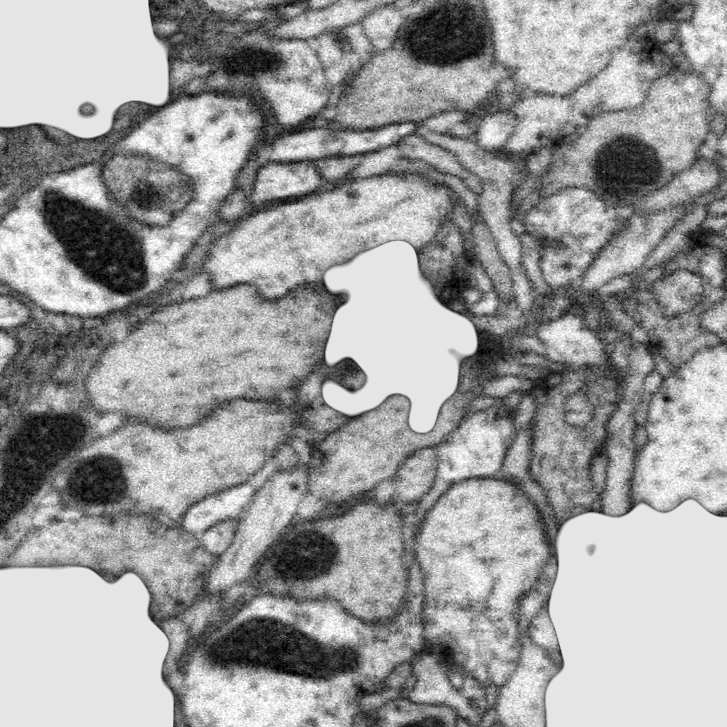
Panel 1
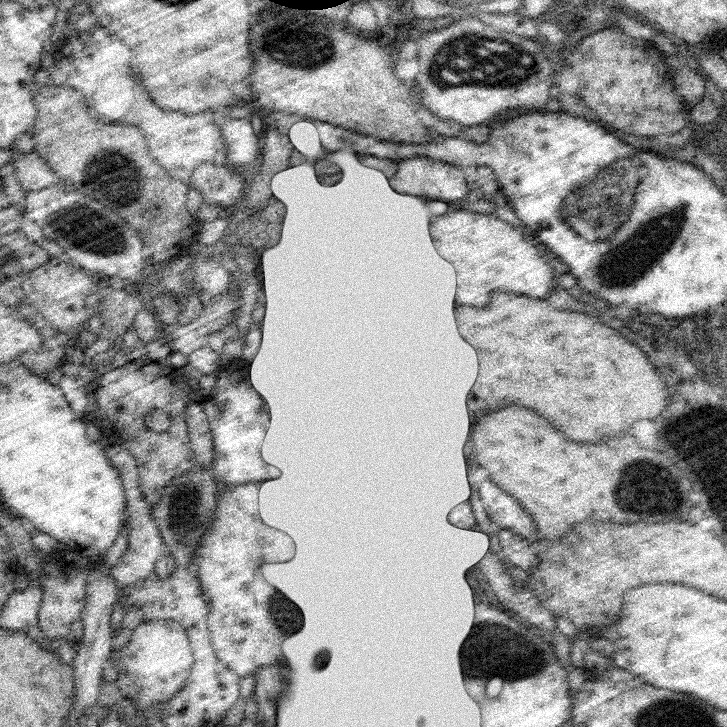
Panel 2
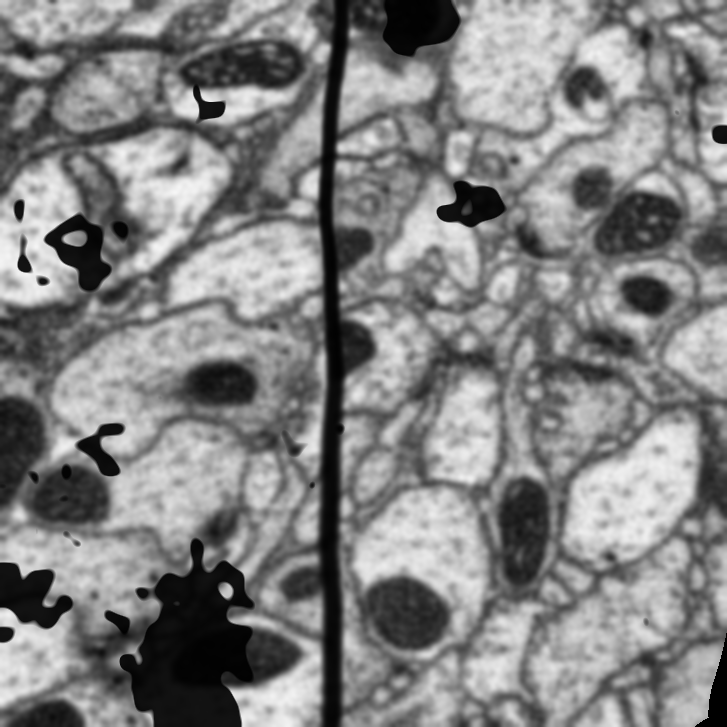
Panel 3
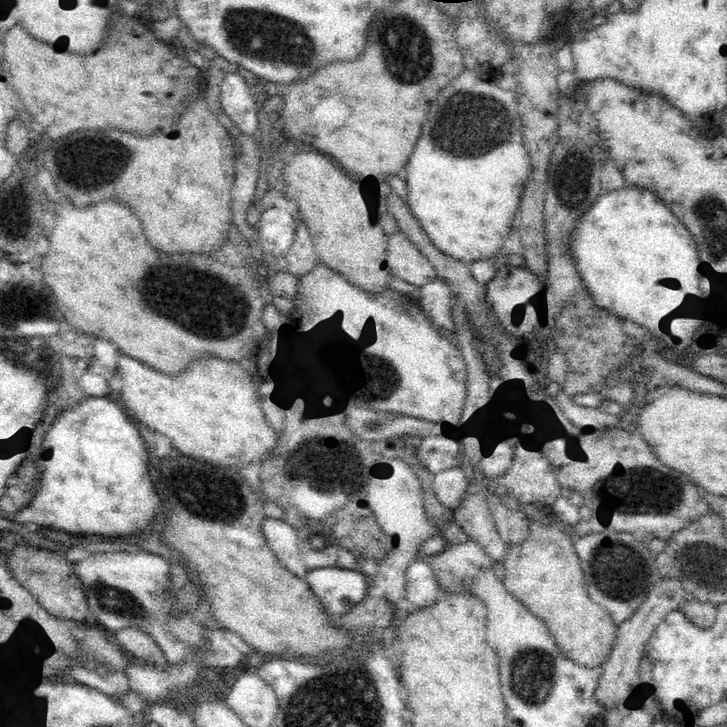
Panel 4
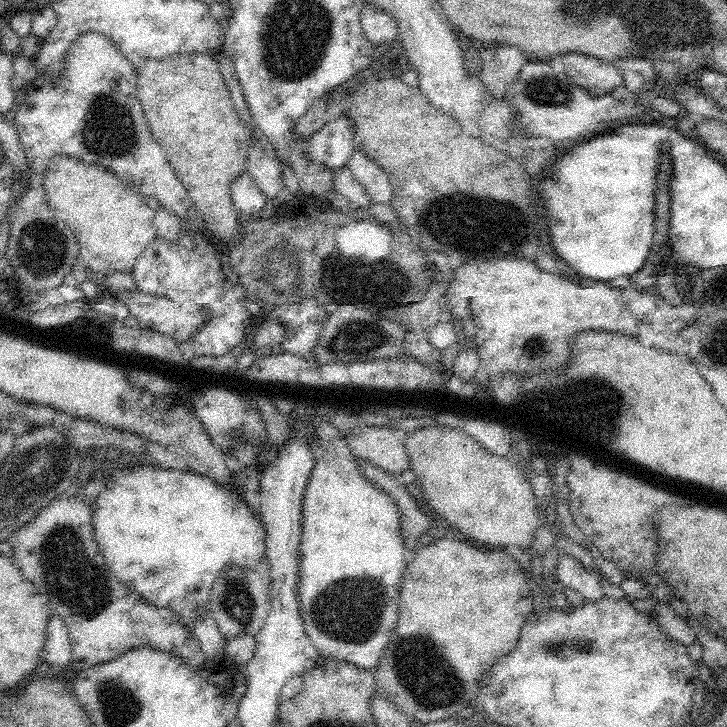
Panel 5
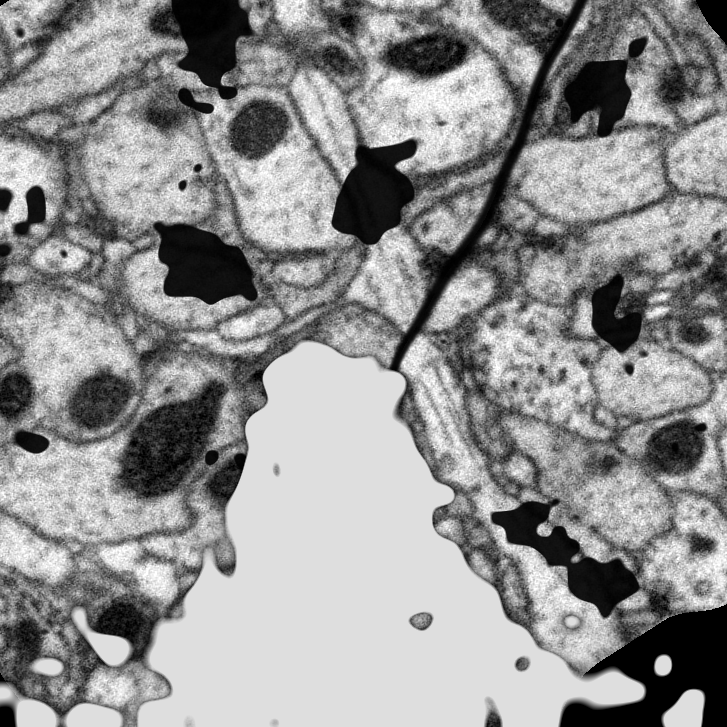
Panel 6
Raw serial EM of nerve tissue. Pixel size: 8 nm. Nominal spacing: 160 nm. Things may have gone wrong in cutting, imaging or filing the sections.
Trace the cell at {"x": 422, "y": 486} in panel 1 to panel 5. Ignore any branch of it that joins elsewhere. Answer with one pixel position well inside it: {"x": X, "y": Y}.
{"x": 382, "y": 446}

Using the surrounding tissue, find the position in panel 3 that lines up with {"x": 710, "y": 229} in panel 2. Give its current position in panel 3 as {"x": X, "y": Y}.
{"x": 26, "y": 229}

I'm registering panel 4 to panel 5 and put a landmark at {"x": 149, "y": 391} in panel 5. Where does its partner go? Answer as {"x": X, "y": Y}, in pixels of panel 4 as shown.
{"x": 603, "y": 372}

